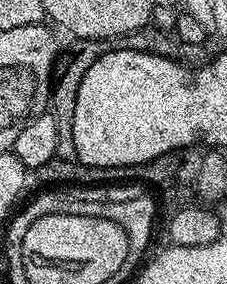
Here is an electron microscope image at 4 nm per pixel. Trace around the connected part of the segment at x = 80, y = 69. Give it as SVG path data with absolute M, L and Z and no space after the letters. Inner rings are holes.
M149 25L140 30L134 30L130 34L120 35L118 38L79 39L74 43L75 46L72 49L68 65L62 75L60 76L59 74L57 76L50 96L52 114L55 117L55 124L58 125L57 158L68 161L75 160L73 113L78 97L78 88L81 85L82 78L86 75L86 70L90 69L91 65L94 65L98 57L102 57L112 51L148 52L154 56L166 56L168 58L175 56L178 46L177 42L170 35L168 37L164 32L154 27L154 25Z

